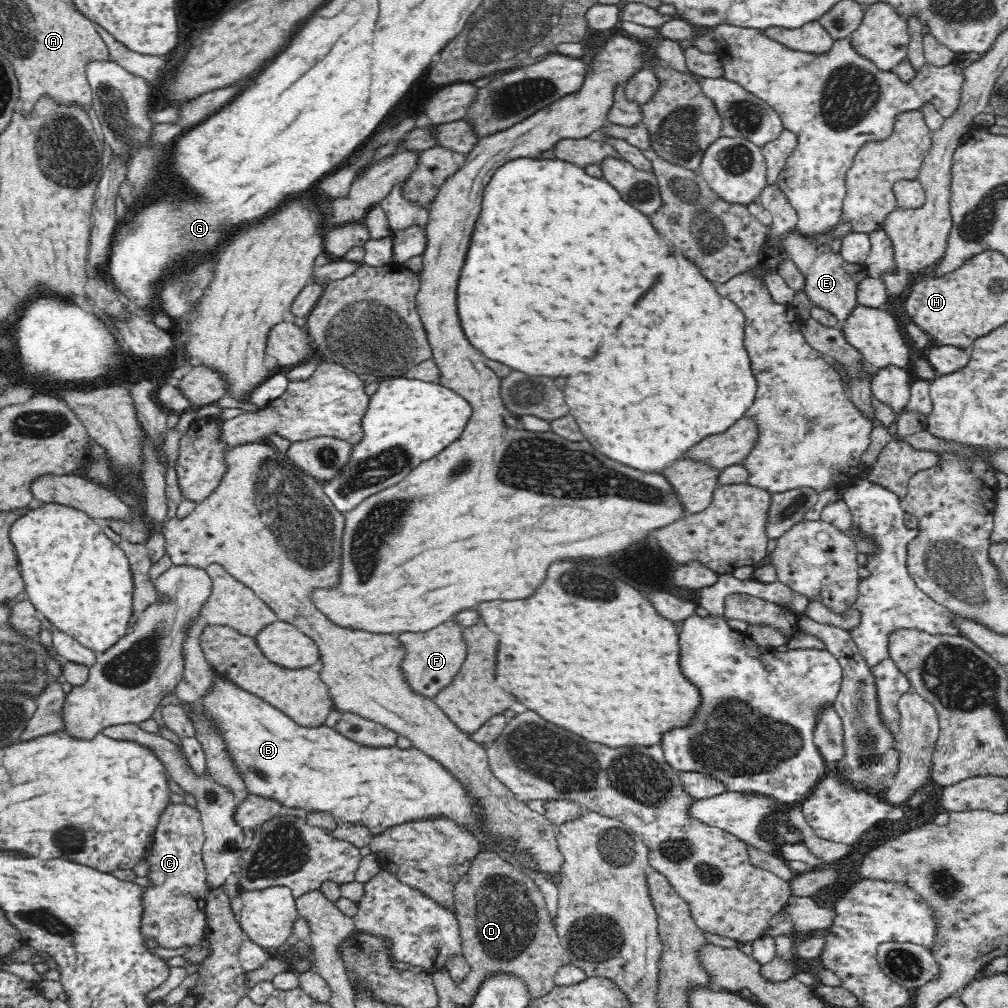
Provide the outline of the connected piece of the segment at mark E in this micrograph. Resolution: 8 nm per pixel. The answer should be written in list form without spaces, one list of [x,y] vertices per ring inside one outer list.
[[[786,234],[782,238],[782,243],[784,243],[784,249],[790,253],[793,263],[805,275],[804,291],[811,306],[817,306],[829,312],[841,323],[858,304],[856,287],[860,279],[868,276],[867,269],[864,265],[846,262],[838,252],[833,252],[828,244],[813,246],[807,238],[801,238],[795,234]]]

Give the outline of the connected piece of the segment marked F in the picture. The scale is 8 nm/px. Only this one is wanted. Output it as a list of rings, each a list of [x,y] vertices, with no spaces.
[[[452,619],[426,632],[404,632],[397,639],[404,647],[404,656],[399,664],[404,680],[412,692],[425,698],[432,699],[454,680],[466,656],[462,626]]]

